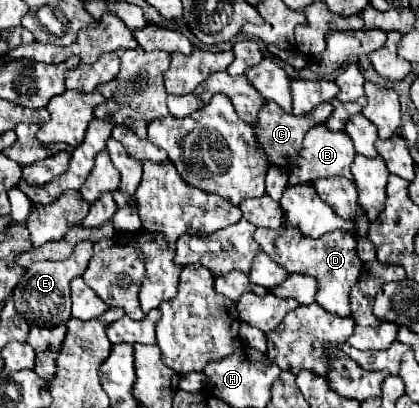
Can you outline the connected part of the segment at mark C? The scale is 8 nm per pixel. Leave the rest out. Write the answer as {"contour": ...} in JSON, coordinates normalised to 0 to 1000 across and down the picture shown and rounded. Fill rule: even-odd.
{"contour":[[[635,248],[601,311],[606,311],[611,346],[625,355],[625,365],[640,380],[640,400],[649,400],[668,414],[683,414],[687,400],[702,400],[711,385],[711,370],[721,360],[721,341],[735,326],[735,316],[745,316],[759,301],[773,301],[788,287],[788,277],[792,277],[788,252],[764,252],[764,262],[754,262],[754,272],[740,272],[735,282],[697,282],[697,277],[683,277],[668,257]]]}

